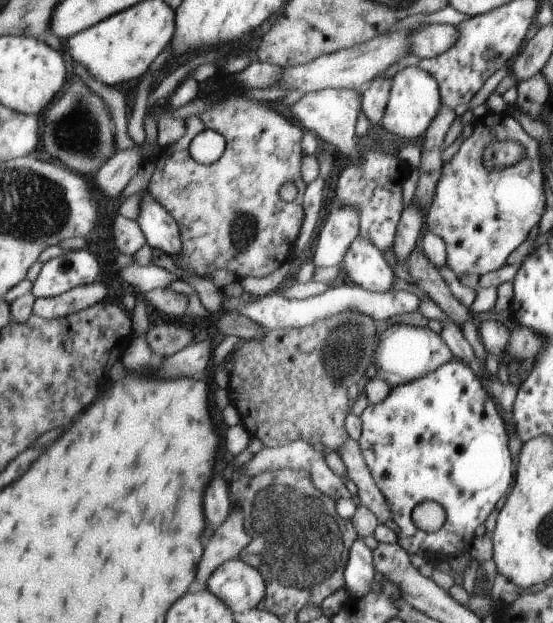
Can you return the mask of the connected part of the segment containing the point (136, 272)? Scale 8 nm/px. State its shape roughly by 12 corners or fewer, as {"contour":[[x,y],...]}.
{"contour":[[151,262],[121,268],[124,282],[142,293],[169,289],[176,274]]}

